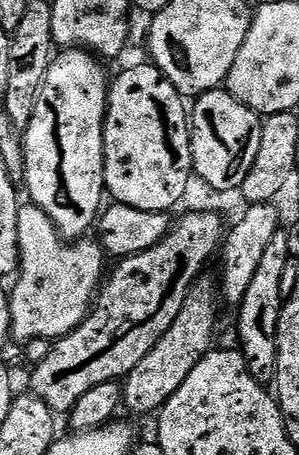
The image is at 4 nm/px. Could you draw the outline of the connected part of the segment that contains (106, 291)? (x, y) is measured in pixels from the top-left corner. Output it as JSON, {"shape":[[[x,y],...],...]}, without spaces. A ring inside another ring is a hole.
{"shape":[[[213,211],[180,213],[178,217],[179,219],[177,217],[174,219],[173,225],[171,229],[168,230],[167,235],[153,248],[149,248],[145,252],[135,254],[131,258],[124,258],[114,263],[115,271],[113,271],[112,274],[110,271],[109,277],[104,281],[103,285],[99,287],[98,295],[93,302],[94,309],[88,314],[87,319],[80,324],[76,330],[58,339],[58,341],[52,345],[49,356],[45,356],[45,360],[41,360],[41,364],[30,371],[32,373],[31,386],[29,386],[30,393],[40,398],[49,409],[55,411],[56,415],[63,416],[70,412],[73,408],[73,404],[77,404],[77,400],[81,400],[81,396],[85,396],[85,392],[89,392],[89,388],[97,388],[97,384],[122,380],[126,378],[127,373],[133,368],[137,368],[137,364],[141,364],[141,360],[145,360],[145,356],[153,348],[153,344],[157,344],[157,340],[161,340],[161,336],[165,336],[165,332],[169,332],[169,324],[173,324],[173,320],[177,320],[177,312],[181,312],[181,304],[185,304],[185,296],[190,292],[195,279],[200,277],[202,270],[199,269],[201,269],[214,254],[216,257],[217,251],[222,247],[225,241],[225,218],[221,214],[215,214]]]}

